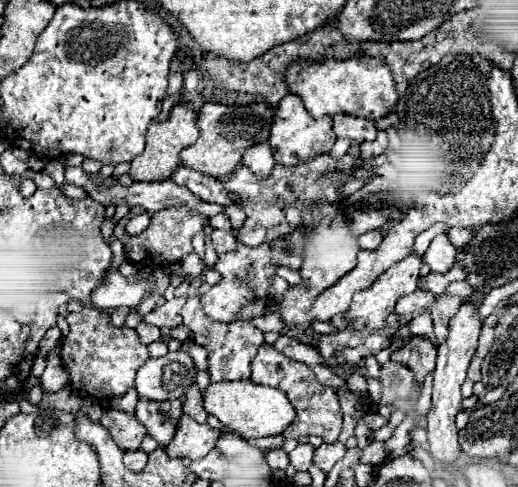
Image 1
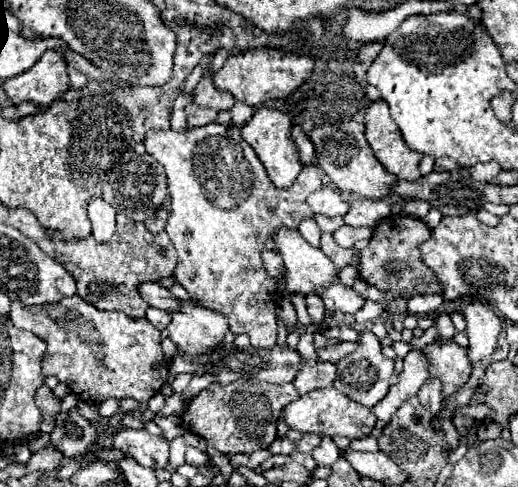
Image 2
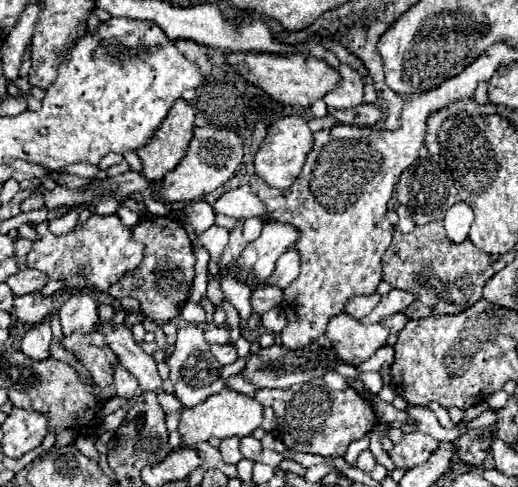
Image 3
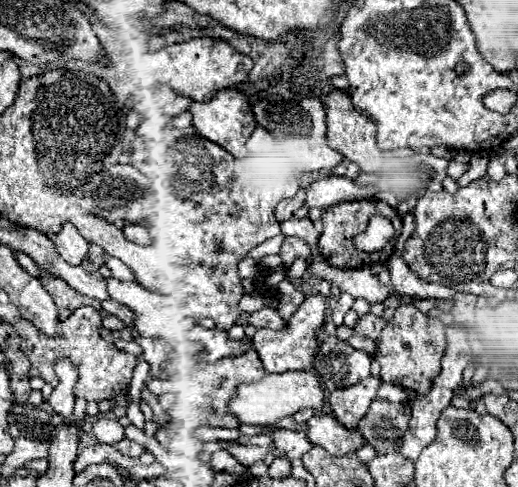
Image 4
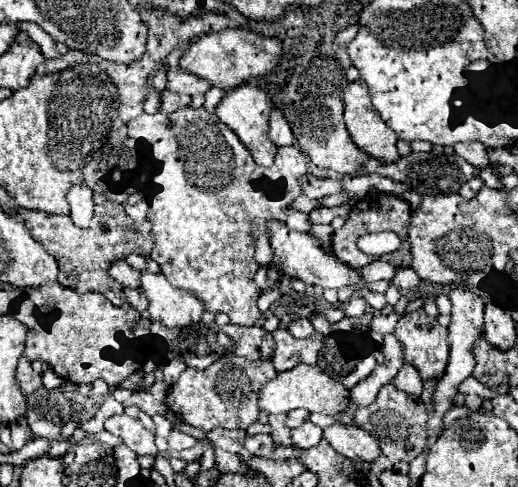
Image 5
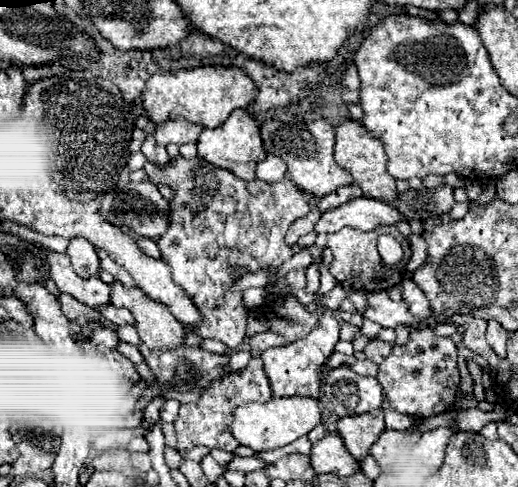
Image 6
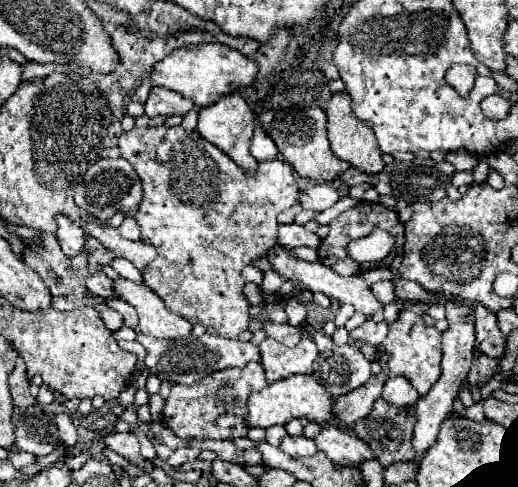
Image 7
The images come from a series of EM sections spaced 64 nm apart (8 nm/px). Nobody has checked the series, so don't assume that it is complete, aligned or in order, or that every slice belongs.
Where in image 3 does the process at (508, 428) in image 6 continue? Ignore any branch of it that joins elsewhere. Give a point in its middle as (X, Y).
(23, 430)

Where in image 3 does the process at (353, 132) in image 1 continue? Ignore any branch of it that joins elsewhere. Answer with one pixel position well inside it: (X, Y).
(348, 93)

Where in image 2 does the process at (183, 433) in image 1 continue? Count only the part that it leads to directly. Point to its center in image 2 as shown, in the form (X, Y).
(380, 467)

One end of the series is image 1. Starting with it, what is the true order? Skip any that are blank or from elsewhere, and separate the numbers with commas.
1, 6, 4, 7, 5, 2, 3

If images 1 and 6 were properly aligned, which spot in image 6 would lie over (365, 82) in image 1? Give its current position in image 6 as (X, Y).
(166, 92)

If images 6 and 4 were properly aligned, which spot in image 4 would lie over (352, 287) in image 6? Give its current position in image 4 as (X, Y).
(342, 262)

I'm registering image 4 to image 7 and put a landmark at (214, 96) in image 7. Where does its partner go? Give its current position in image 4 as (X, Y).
(213, 90)

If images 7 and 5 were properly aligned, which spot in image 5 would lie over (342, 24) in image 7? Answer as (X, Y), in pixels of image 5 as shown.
(363, 15)

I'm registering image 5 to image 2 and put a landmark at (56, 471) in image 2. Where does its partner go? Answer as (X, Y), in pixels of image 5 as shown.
(39, 456)

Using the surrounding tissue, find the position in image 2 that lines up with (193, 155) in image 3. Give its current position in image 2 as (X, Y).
(367, 154)

